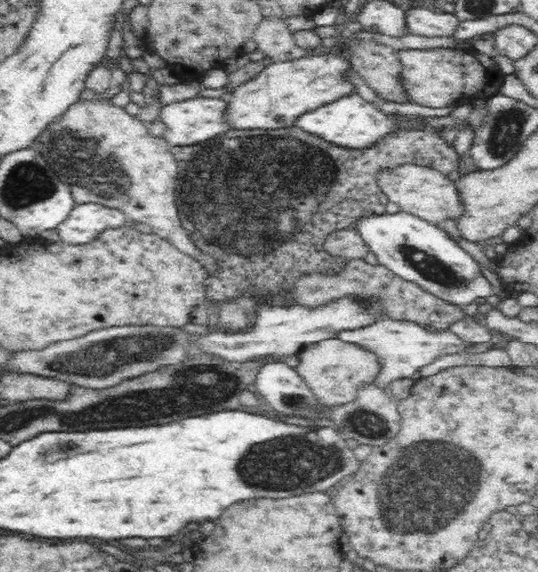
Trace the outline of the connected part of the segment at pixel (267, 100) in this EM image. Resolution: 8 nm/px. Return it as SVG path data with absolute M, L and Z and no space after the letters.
M334 53L274 62L264 67L251 81L226 94L223 123L232 131L290 127L297 117L307 111L355 93L354 85L348 80L349 71L347 58Z

